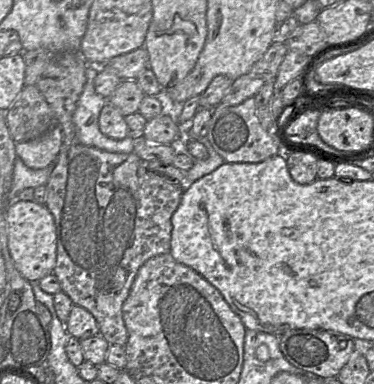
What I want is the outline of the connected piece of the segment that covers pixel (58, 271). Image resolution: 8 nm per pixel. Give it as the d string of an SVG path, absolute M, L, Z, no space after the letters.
M80 53L55 55L36 83L55 112L63 131L63 143L54 169L46 184L45 206L52 213L57 235L57 258L53 270L73 304L87 309L96 319L99 334L111 344L125 346L128 332L122 306L139 268L151 257L170 253L172 215L180 204L186 184L165 180L147 170L147 163L135 153L112 153L81 144L77 138L73 114L86 83L88 64Z

